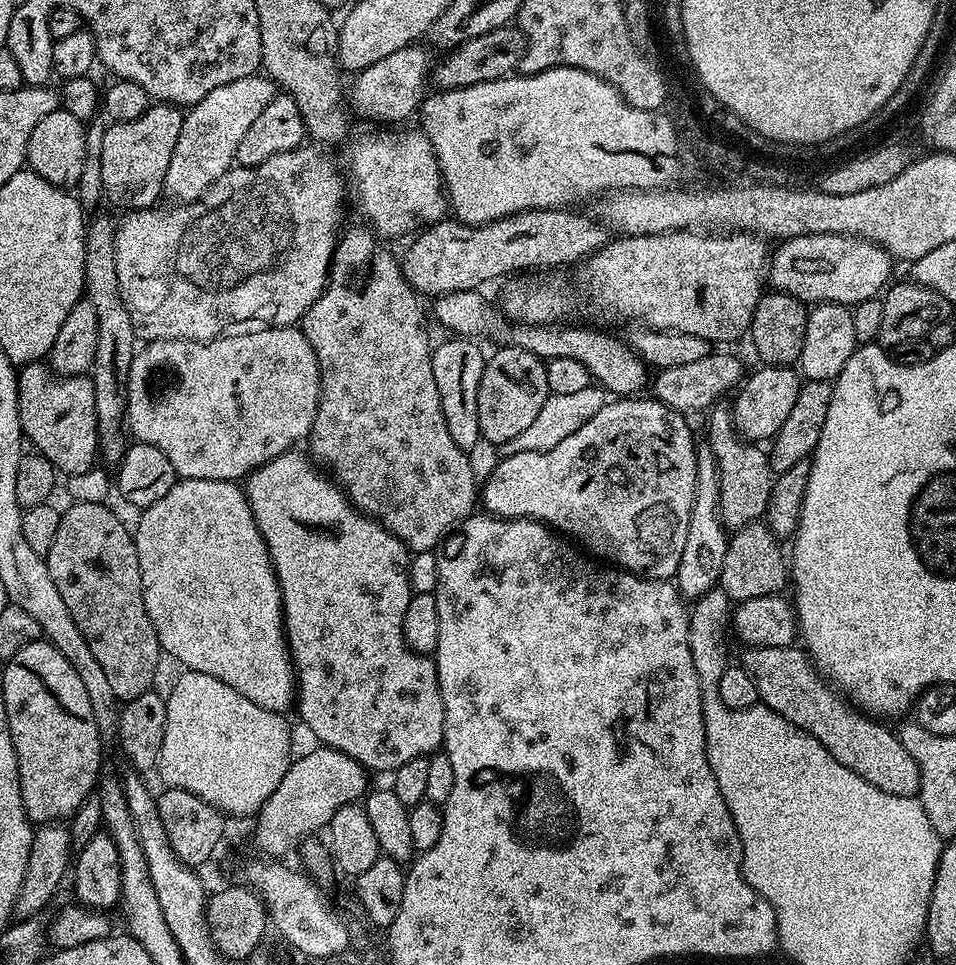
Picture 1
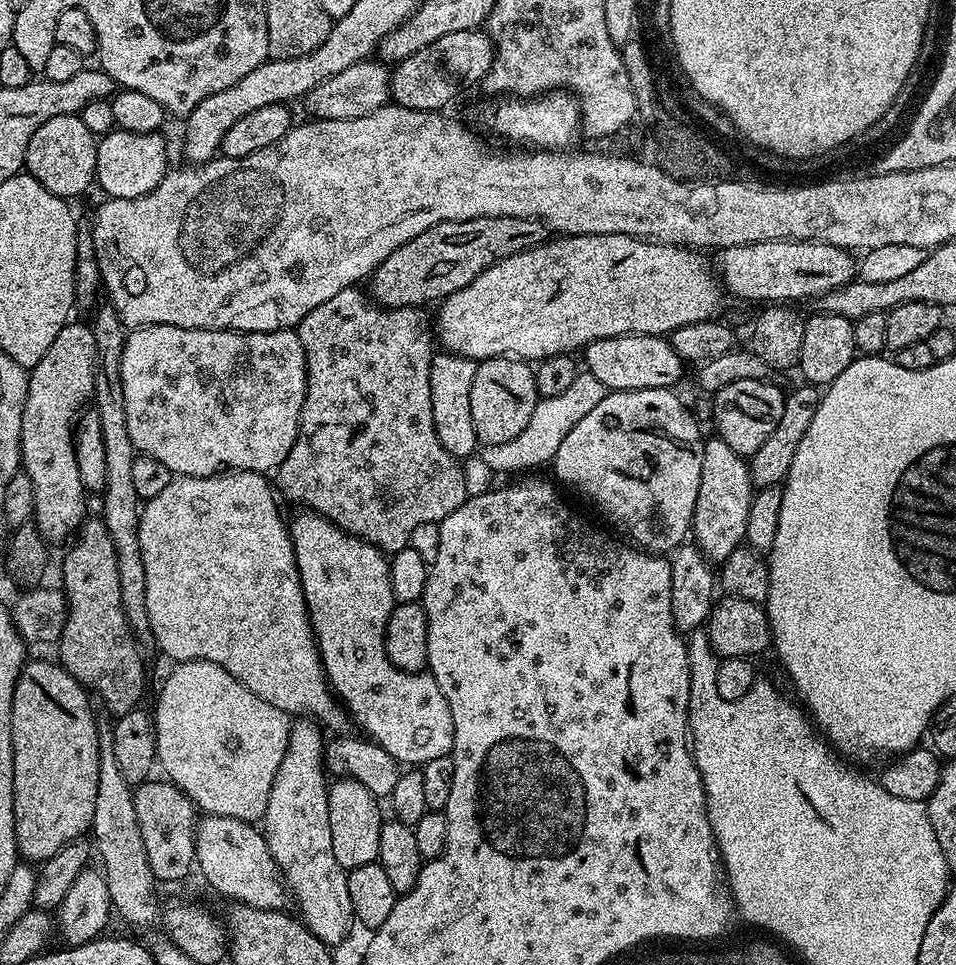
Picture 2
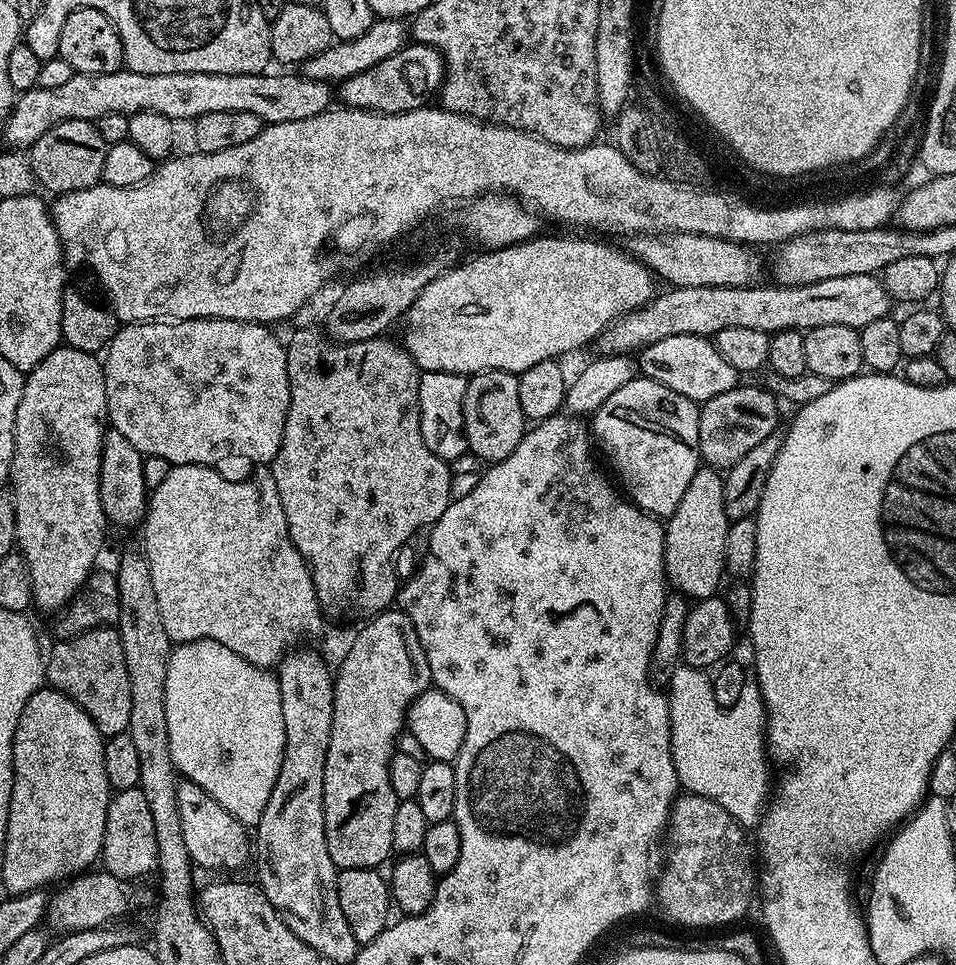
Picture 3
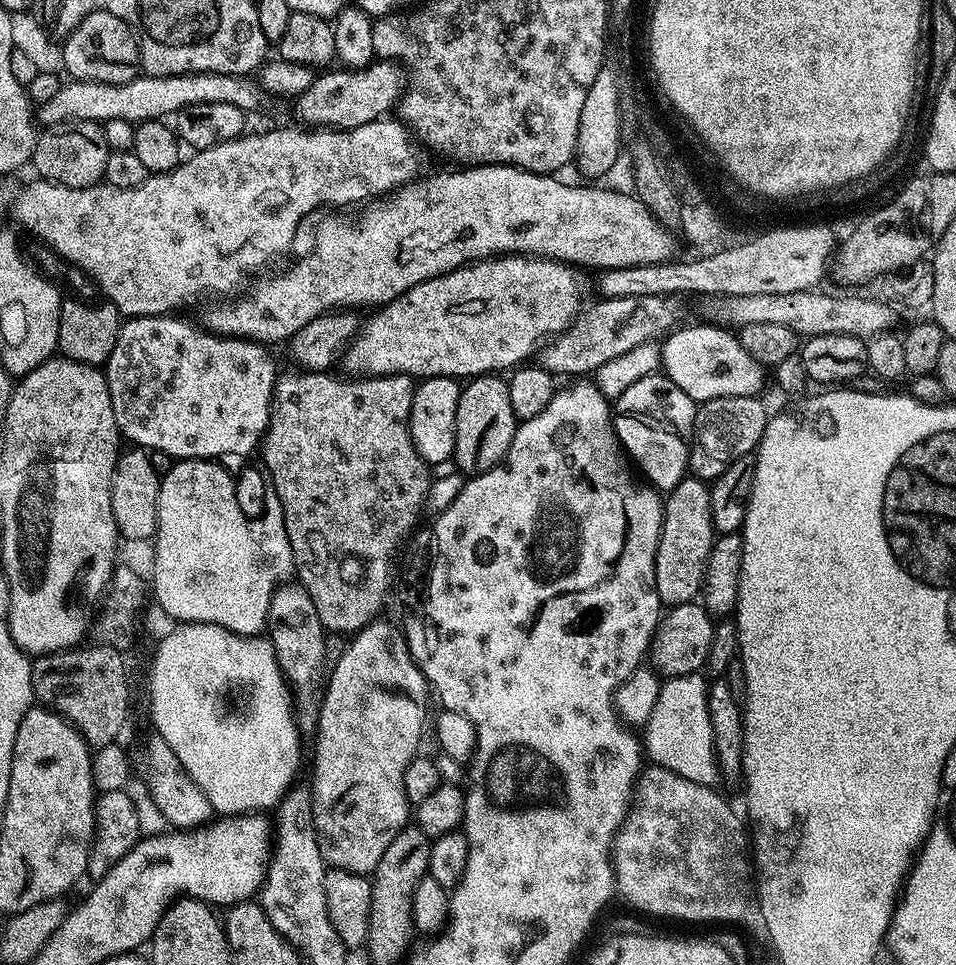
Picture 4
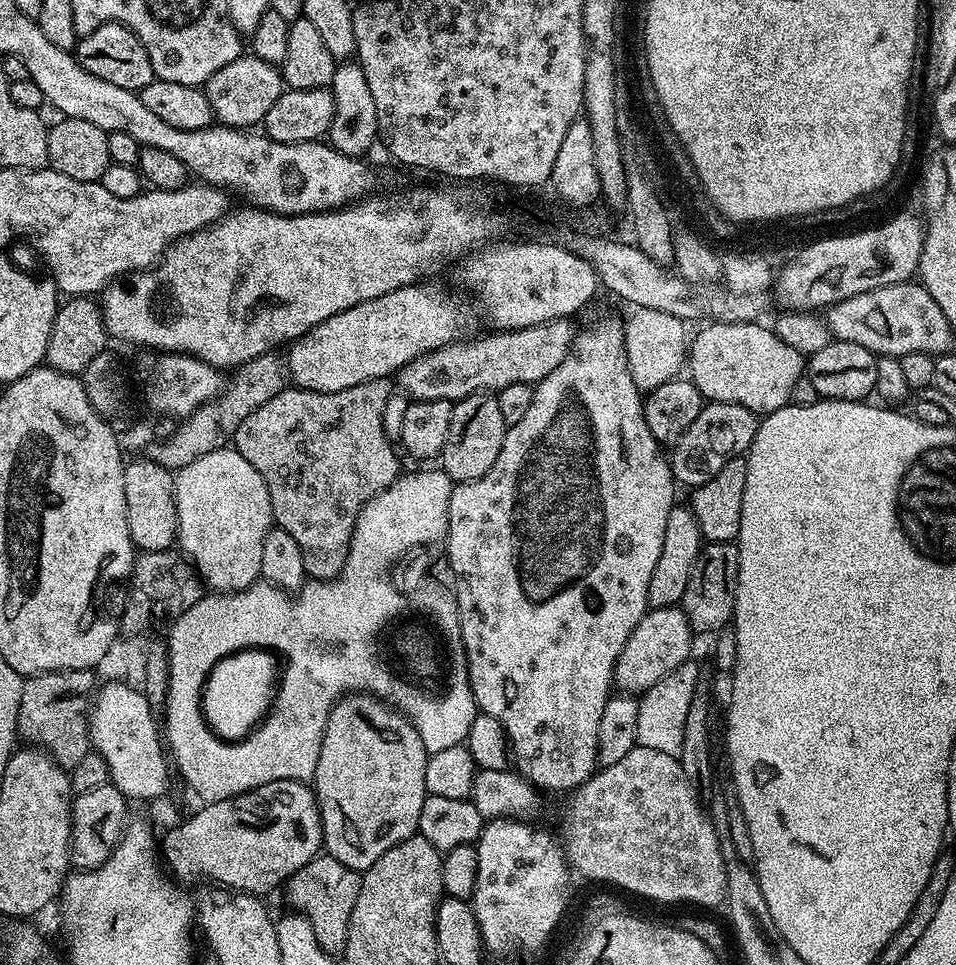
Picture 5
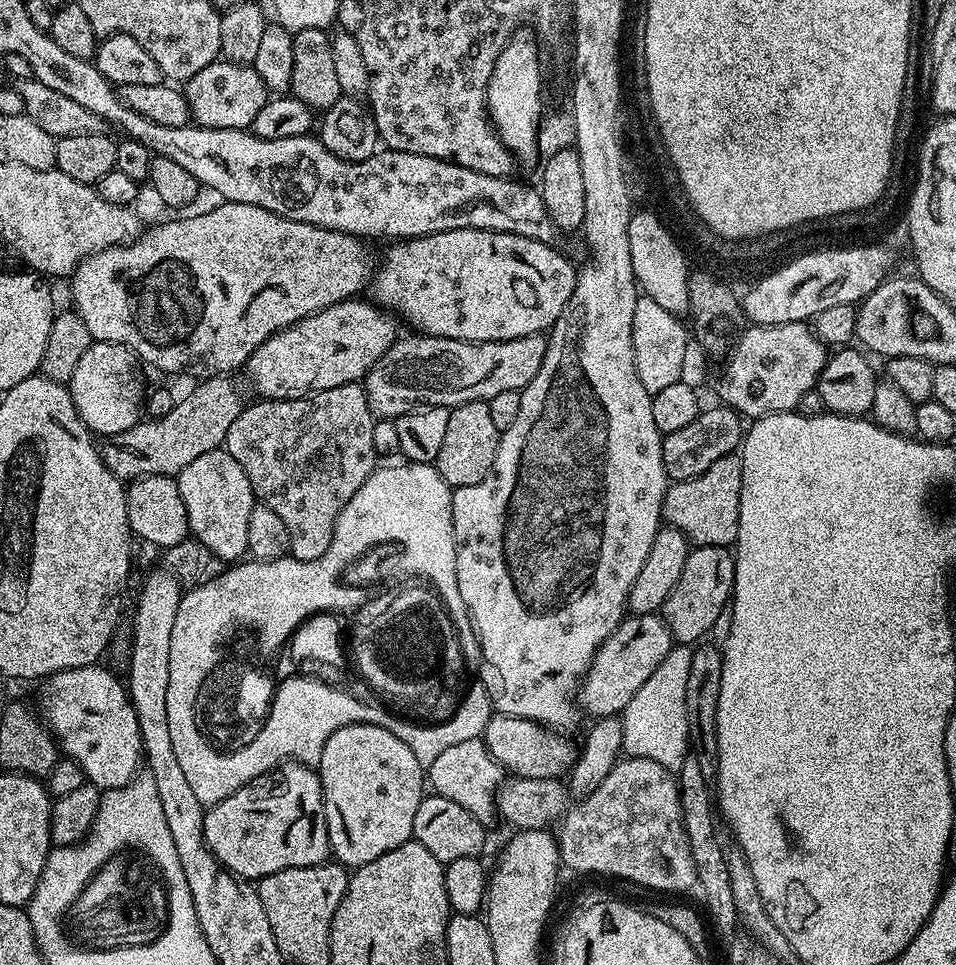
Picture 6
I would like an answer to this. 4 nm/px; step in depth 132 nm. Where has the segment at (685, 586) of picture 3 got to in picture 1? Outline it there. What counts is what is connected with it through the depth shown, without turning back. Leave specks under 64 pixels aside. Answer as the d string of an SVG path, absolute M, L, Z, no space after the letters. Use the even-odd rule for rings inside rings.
M716 406L711 409L712 421L708 424L708 436L706 442L718 462L720 471L720 520L725 529L735 530L747 524L757 523L767 513L770 494L772 493L772 482L774 473L772 467L768 465L768 452L759 443L749 442L737 432L732 425L732 414L727 407Z

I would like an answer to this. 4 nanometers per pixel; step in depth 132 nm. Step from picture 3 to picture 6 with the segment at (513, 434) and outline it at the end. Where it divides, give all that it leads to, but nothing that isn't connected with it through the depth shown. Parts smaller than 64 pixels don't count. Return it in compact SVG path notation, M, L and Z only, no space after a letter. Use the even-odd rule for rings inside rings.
M486 400L458 404L450 411L450 422L442 437L442 450L438 450L435 468L448 487L455 490L462 486L474 486L491 474L494 458L500 445L500 431L490 419L490 406Z

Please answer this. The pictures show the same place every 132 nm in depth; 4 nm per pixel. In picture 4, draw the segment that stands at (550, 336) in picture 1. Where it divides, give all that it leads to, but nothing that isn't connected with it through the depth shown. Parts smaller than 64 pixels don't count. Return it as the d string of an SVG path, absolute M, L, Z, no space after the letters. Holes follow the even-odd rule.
M711 322L699 323L693 328L677 327L663 341L663 375L669 376L674 386L686 390L688 397L697 402L713 400L719 396L759 397L764 388L765 365L759 364L746 352L735 331Z

